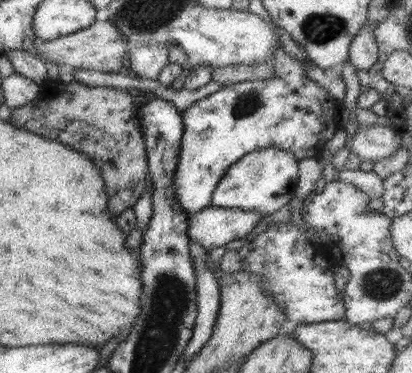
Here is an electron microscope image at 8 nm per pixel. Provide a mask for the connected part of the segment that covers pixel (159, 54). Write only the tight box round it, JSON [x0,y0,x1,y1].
[126,42,170,80]

